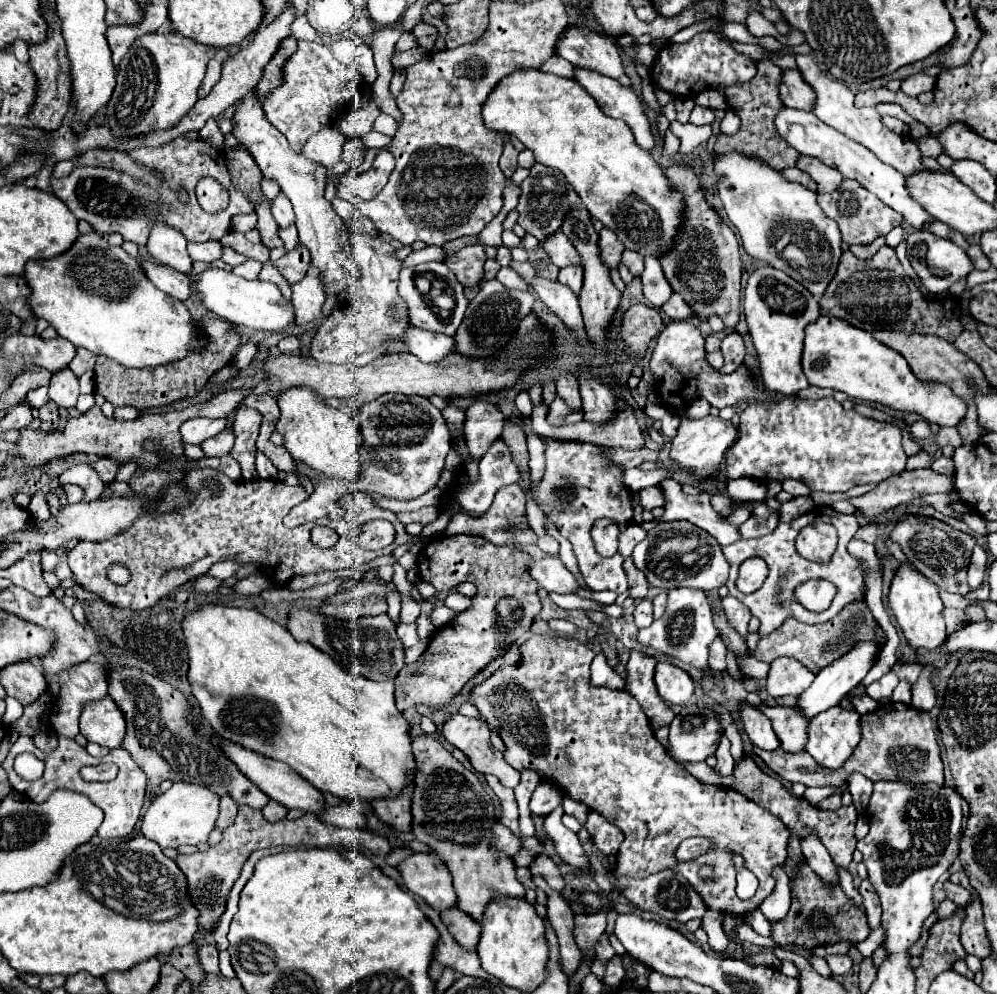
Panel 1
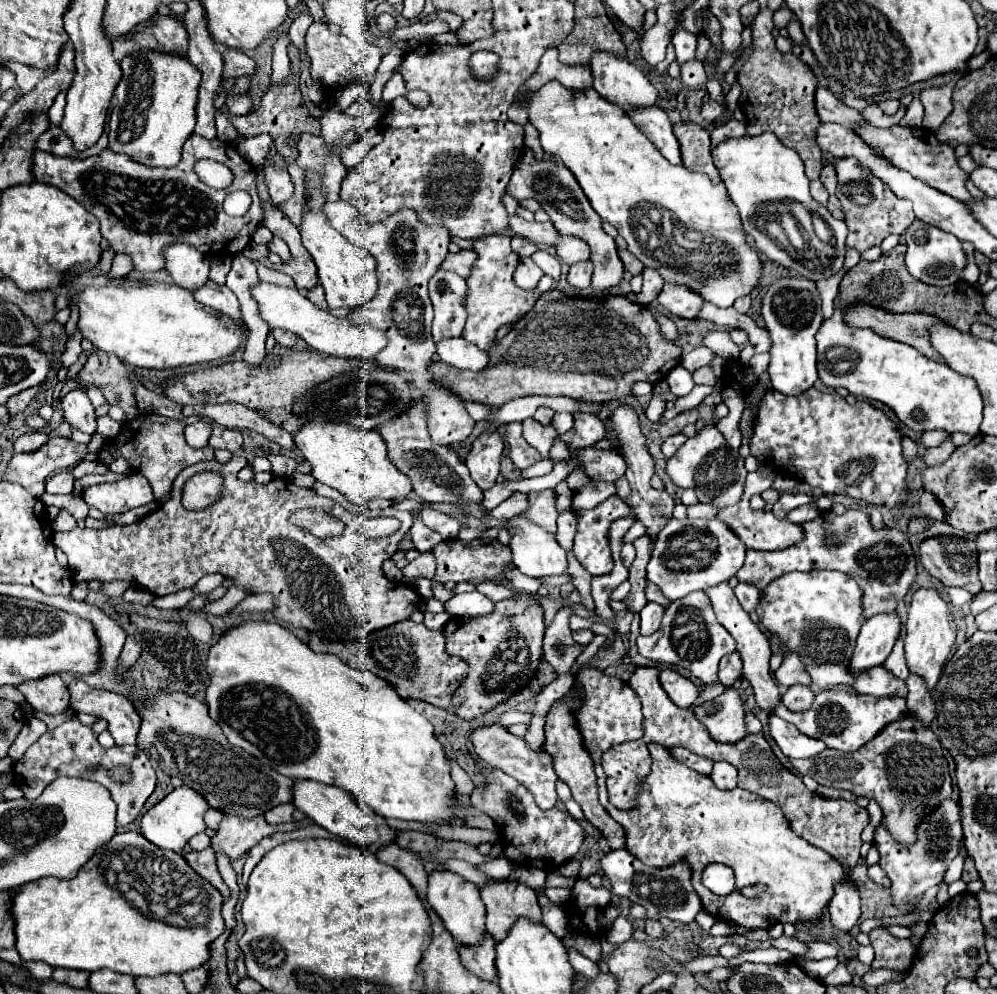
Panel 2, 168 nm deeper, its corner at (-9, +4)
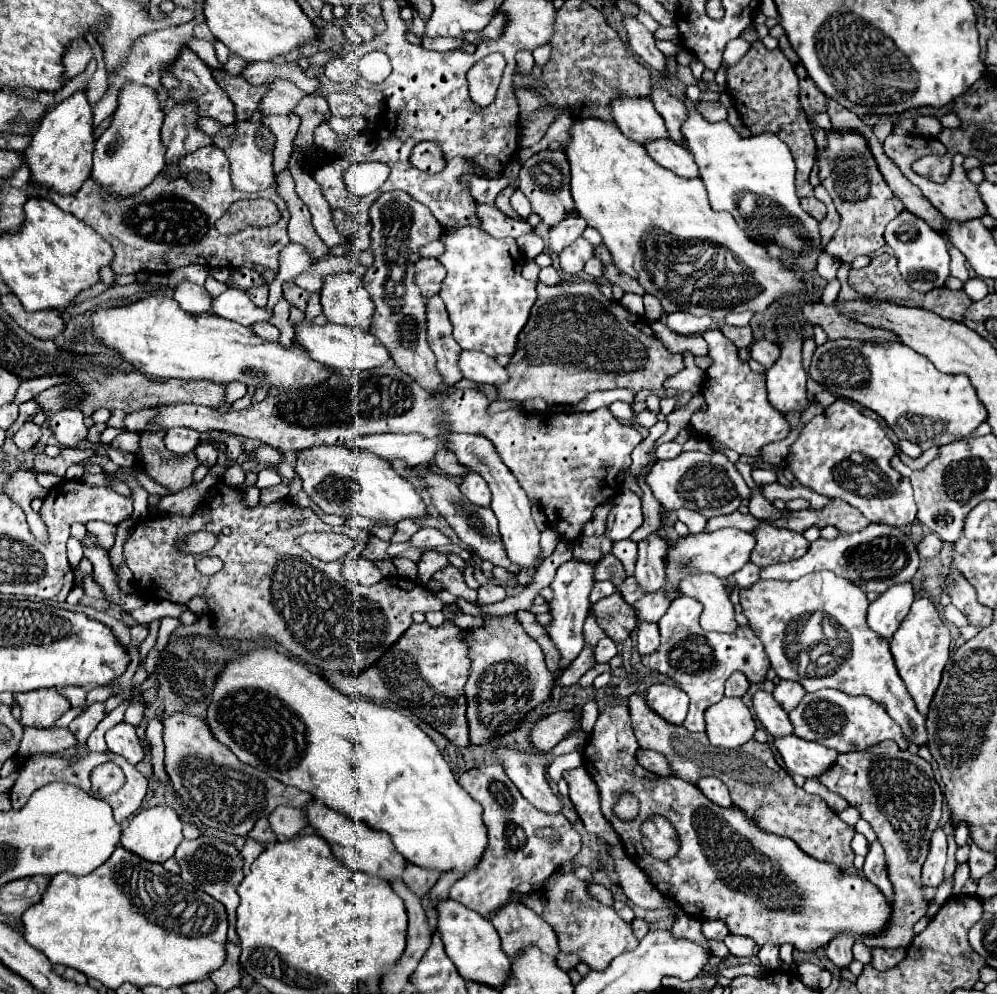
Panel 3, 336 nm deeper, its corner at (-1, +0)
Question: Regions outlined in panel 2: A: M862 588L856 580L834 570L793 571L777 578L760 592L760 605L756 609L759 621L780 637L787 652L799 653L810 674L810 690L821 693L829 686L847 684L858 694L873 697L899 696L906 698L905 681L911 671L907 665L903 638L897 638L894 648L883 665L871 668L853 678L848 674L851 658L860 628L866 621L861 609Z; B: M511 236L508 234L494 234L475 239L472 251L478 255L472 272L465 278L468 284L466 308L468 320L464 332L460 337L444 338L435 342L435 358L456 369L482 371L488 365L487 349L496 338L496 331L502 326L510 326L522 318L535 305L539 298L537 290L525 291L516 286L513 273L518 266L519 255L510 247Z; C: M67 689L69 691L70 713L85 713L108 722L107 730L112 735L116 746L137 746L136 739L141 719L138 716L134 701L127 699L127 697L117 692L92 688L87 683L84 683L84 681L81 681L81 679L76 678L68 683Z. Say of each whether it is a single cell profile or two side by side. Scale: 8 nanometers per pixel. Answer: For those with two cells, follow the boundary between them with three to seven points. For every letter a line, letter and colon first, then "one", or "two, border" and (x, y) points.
A: two, border (883, 665), (892, 675), (904, 682)
B: two, border (461, 336), (474, 344), (486, 352)
C: one

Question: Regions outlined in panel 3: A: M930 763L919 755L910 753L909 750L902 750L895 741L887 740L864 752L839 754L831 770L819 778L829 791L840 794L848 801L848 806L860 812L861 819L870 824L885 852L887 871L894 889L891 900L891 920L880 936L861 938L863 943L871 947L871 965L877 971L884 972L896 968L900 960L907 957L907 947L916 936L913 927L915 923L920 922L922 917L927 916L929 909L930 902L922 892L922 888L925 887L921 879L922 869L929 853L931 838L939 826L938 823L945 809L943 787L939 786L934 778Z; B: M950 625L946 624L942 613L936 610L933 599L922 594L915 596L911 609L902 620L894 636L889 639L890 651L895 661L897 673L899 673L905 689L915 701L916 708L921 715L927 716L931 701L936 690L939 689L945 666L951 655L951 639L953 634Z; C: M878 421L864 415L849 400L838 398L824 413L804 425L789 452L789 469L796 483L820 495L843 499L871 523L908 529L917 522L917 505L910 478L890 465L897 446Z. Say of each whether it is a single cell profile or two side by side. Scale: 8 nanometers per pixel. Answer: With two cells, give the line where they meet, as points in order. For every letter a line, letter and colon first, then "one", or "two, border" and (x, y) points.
A: two, border (871, 948), (874, 946), (906, 948)
B: one
C: one

